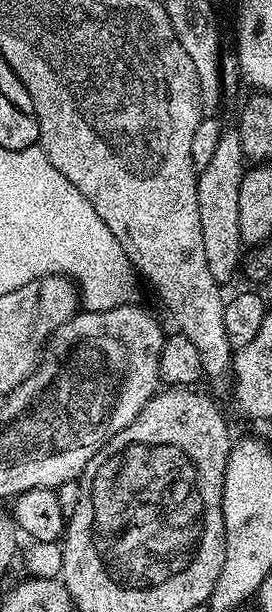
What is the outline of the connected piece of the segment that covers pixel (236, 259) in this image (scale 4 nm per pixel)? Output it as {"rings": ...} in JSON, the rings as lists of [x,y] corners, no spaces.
{"rings":[[[225,128],[215,144],[215,153],[197,175],[197,199],[199,200],[199,228],[203,228],[203,256],[207,256],[207,268],[219,284],[233,278],[237,266],[243,262],[243,243],[239,236],[239,184],[247,169],[247,159],[236,129]]]}

